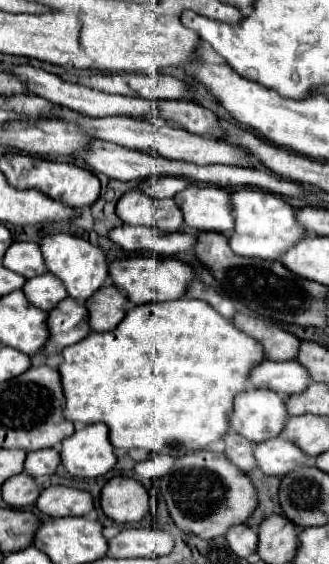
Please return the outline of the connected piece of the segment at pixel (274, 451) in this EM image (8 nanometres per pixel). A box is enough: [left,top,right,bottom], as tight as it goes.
[254,436,312,476]

